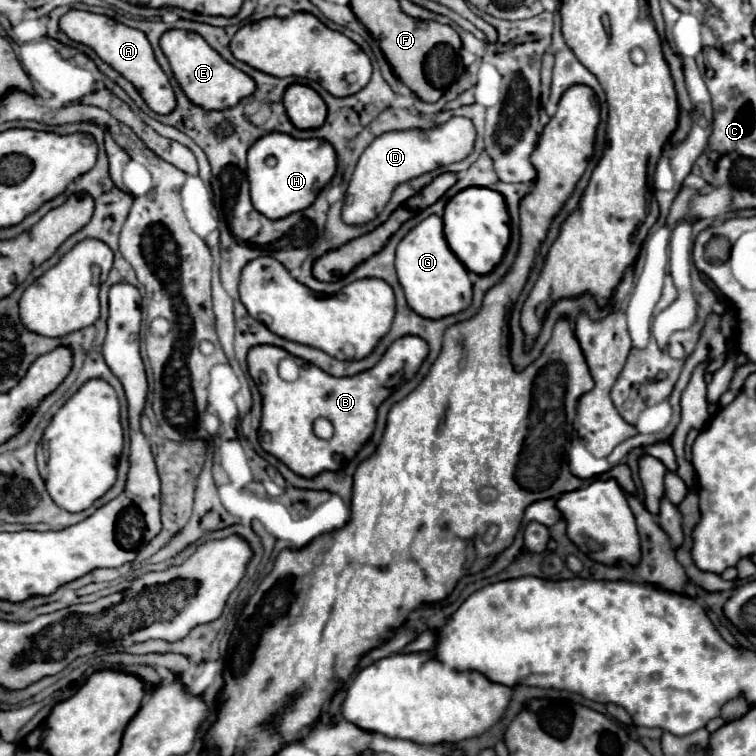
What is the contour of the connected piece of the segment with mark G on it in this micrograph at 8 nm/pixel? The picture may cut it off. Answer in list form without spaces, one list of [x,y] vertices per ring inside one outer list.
[[[430,215],[428,219],[418,223],[412,231],[408,231],[404,241],[400,241],[396,249],[396,273],[400,277],[408,305],[422,317],[442,319],[446,315],[462,311],[472,301],[472,283],[468,279],[468,269],[448,247],[442,219],[438,215]]]

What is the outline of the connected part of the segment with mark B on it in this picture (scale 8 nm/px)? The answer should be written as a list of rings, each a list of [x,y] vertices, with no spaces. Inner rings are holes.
[[[404,335],[396,339],[382,359],[368,371],[352,377],[332,377],[312,363],[292,357],[288,351],[276,345],[256,345],[248,351],[248,369],[262,393],[262,425],[260,445],[270,455],[278,457],[294,473],[302,477],[316,477],[322,471],[338,471],[338,457],[350,459],[370,439],[376,421],[378,405],[392,393],[390,381],[402,373],[404,365],[422,365],[428,355],[428,345],[416,335]],[[284,357],[292,357],[300,365],[296,381],[288,383],[278,375],[278,363]],[[318,417],[326,417],[334,425],[330,439],[318,439],[312,425]]]

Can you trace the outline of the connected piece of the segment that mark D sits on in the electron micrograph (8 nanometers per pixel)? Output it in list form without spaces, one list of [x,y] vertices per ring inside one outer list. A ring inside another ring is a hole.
[[[450,117],[446,123],[432,129],[408,129],[400,133],[382,133],[364,149],[360,155],[354,175],[350,179],[346,201],[342,207],[342,219],[348,225],[362,225],[372,221],[390,201],[392,191],[414,177],[420,177],[428,171],[434,171],[442,165],[462,161],[472,153],[476,139],[476,129],[466,117]]]

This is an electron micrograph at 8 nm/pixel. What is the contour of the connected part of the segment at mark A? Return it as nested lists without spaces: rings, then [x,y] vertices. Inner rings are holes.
[[[70,9],[62,19],[60,19],[60,29],[78,43],[84,43],[88,47],[92,47],[98,57],[102,61],[106,61],[108,65],[112,65],[118,73],[122,73],[122,77],[126,77],[144,97],[144,101],[148,103],[148,107],[160,115],[168,115],[174,111],[176,107],[176,95],[174,89],[170,85],[170,79],[166,77],[166,73],[160,69],[154,51],[150,47],[150,41],[146,39],[146,35],[138,29],[132,29],[124,23],[114,21],[112,17],[106,15],[96,15],[90,11],[78,11],[78,9]]]

